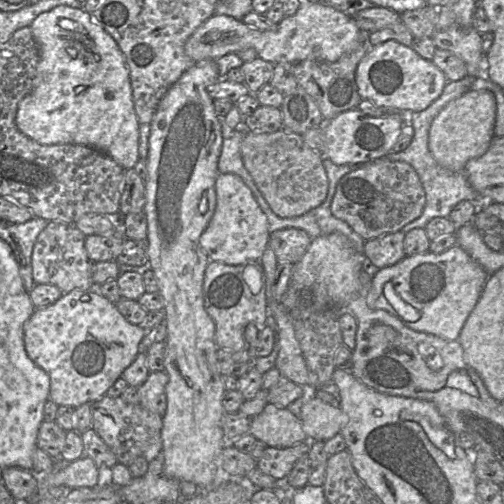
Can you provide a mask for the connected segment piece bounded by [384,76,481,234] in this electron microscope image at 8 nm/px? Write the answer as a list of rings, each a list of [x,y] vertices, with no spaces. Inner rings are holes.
[[[466,76],[459,81],[448,81],[443,89],[442,94],[425,110],[420,112],[409,113],[408,121],[414,130],[414,135],[409,146],[400,152],[389,152],[384,158],[391,161],[402,161],[410,164],[416,171],[425,192],[425,206],[421,215],[412,222],[405,225],[401,231],[408,233],[415,228],[425,228],[427,223],[433,218],[448,217],[451,210],[461,201],[474,201],[481,196],[470,185],[463,172],[453,172],[440,166],[430,153],[428,147],[429,130],[432,121],[437,114],[453,99],[461,96],[468,90],[475,78],[479,76]]]

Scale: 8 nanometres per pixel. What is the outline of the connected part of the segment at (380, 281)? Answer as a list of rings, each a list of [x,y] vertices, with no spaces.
[[[456,244],[439,254],[427,251],[405,256],[396,264],[379,269],[371,278],[366,302],[371,308],[385,310],[399,318],[414,331],[430,333],[448,341],[458,340],[489,276]]]

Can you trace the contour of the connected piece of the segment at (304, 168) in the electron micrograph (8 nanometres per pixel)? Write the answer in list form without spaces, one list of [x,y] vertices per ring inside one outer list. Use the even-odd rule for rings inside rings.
[[[243,128],[241,155],[245,168],[277,216],[297,217],[325,200],[328,179],[323,159],[304,143],[301,135],[284,129],[272,133],[254,133]]]

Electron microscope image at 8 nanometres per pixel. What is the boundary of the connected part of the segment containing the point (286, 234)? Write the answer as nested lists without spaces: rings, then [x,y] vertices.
[[[285,228],[272,232],[269,246],[272,248],[278,263],[296,264],[305,254],[312,238],[302,229]]]

